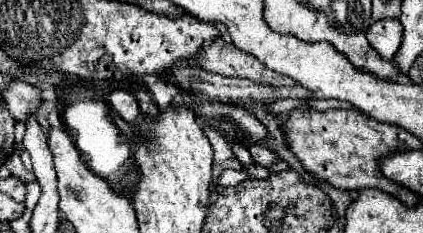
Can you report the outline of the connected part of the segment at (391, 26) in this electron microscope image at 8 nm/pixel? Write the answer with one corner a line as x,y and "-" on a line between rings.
381,19
373,23
367,31
367,41
371,47
383,57
383,59
393,59
399,45
403,39
403,25
399,19

